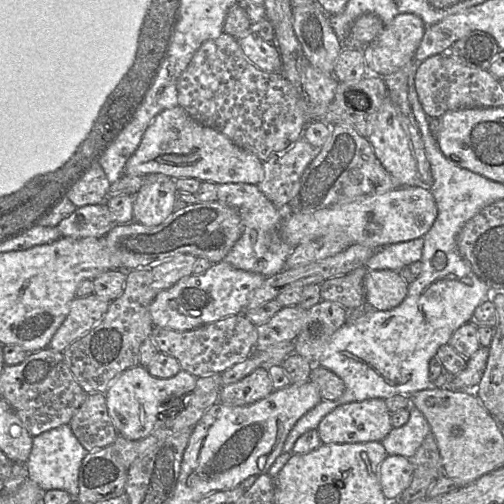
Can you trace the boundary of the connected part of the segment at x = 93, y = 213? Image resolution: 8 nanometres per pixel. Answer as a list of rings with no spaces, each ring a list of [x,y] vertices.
[[[105,203],[77,208],[57,226],[61,237],[103,238],[114,226],[113,215]]]

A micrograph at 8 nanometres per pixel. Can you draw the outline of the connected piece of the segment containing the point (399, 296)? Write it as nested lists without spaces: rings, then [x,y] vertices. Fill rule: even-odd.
[[[368,271],[364,277],[365,303],[372,310],[390,310],[404,300],[408,285],[397,271]]]

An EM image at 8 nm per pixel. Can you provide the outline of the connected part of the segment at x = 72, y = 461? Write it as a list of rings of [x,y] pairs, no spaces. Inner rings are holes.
[[[69,425],[46,431],[33,438],[32,449],[25,463],[26,480],[33,481],[43,491],[64,490],[76,501],[79,492],[79,469],[87,454],[88,451],[79,443]]]

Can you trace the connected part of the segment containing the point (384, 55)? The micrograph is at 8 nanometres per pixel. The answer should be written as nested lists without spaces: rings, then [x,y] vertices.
[[[397,15],[384,26],[379,36],[363,49],[369,74],[384,78],[412,62],[426,27],[417,15]]]

